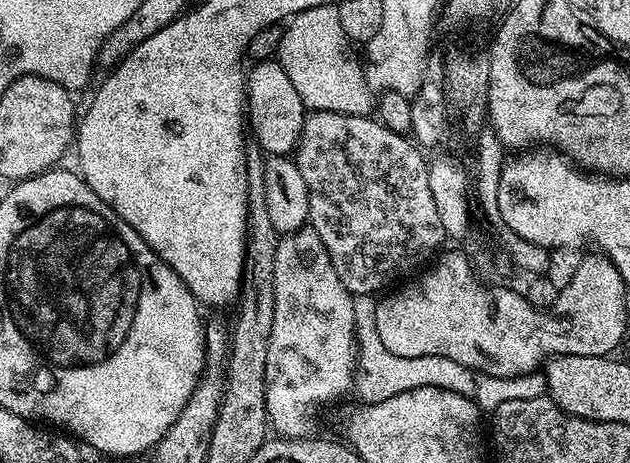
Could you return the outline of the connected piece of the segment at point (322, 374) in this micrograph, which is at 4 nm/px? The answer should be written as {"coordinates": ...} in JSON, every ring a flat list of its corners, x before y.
{"coordinates":[[311,224,303,226,281,237,278,253,274,255,274,328,270,328,270,349,266,352,266,412,269,427,281,438,306,438,317,433,316,413,320,406,327,402,336,402,344,393,351,391,356,377,356,321,354,320,354,296,338,280,338,272,334,272,334,263,330,261,330,252,326,244,314,232]]}

